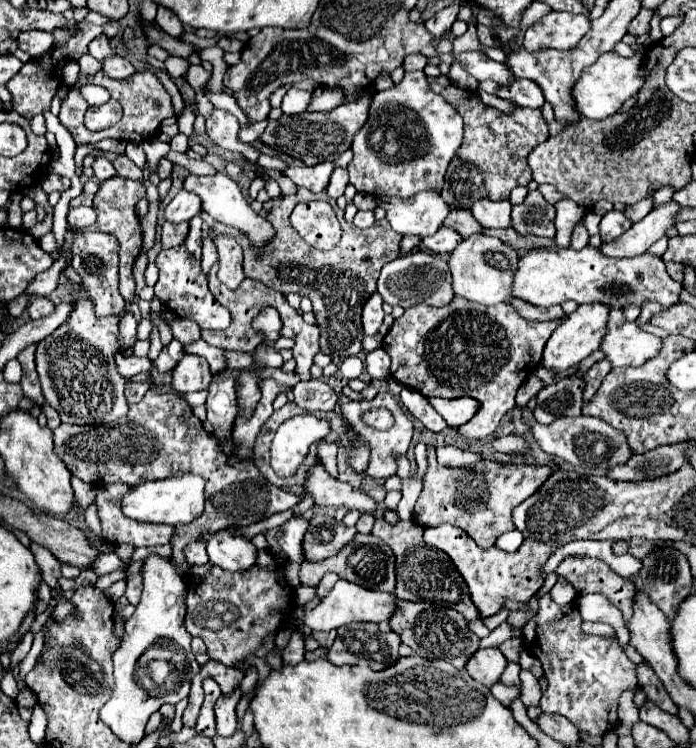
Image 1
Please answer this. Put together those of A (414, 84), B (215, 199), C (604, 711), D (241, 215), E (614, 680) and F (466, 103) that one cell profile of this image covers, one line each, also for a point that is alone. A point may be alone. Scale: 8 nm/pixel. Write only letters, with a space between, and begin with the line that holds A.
A
B D
C E
F

